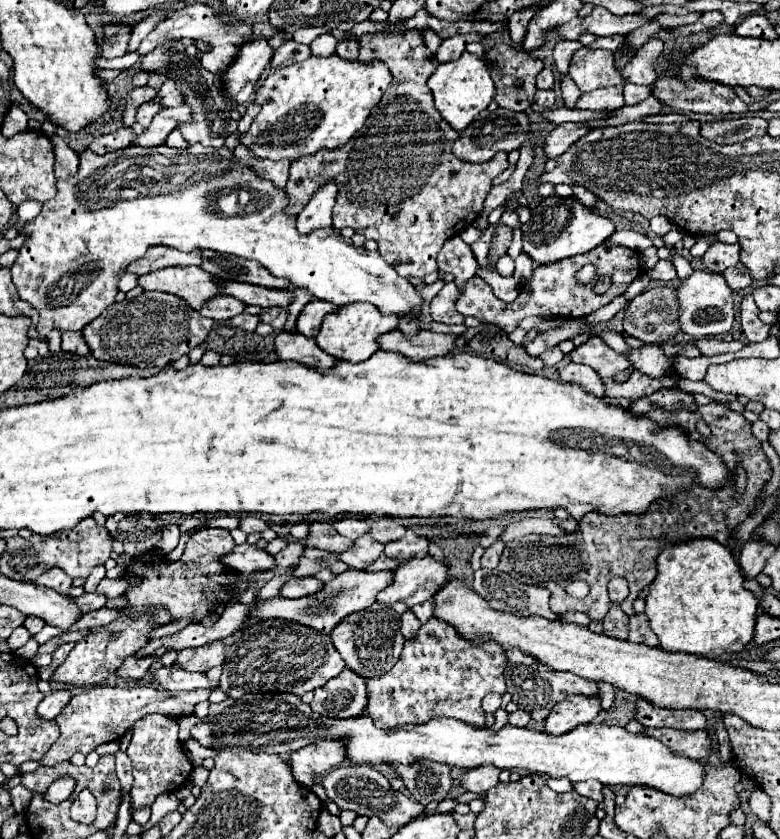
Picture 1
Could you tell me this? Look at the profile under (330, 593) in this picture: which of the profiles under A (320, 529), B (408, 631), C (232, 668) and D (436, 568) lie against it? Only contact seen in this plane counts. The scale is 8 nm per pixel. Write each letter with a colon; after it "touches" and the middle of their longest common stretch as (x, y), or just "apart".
A: apart
B: apart
C: touches (293, 622)
D: touches (386, 584)

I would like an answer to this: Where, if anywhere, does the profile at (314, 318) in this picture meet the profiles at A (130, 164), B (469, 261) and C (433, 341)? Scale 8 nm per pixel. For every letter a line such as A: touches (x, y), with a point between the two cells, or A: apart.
A: touches (325, 300)
B: apart
C: apart

